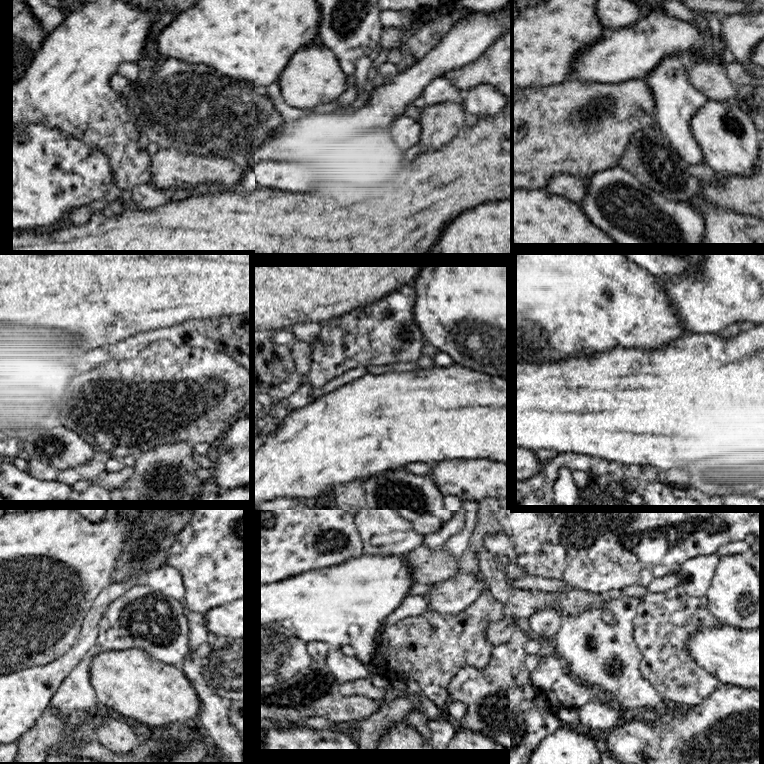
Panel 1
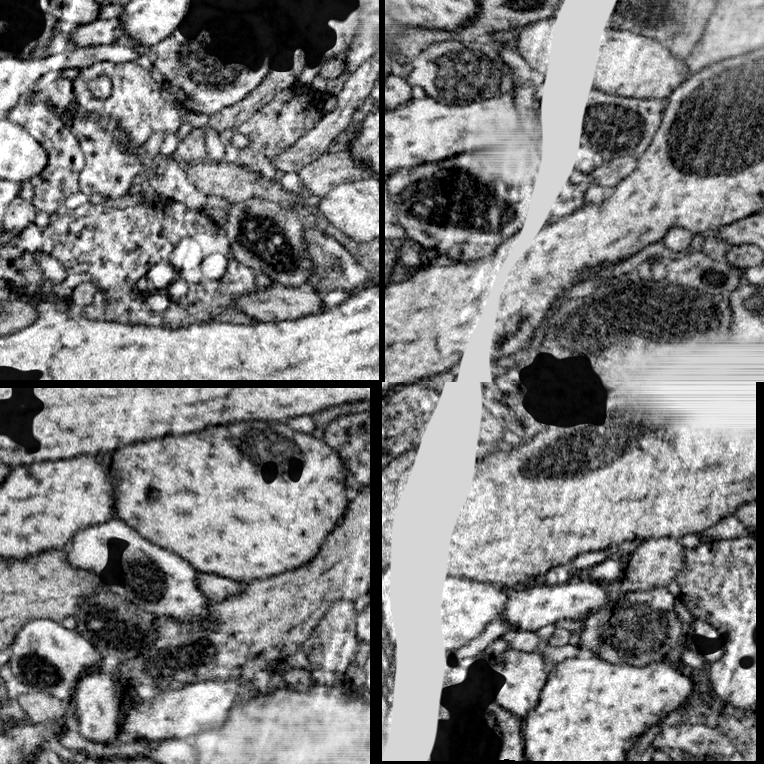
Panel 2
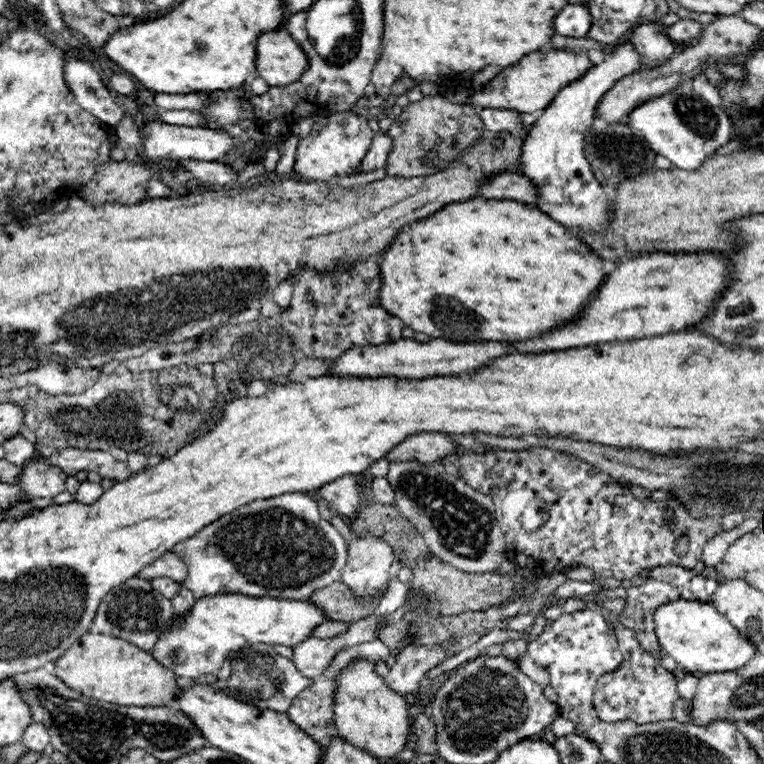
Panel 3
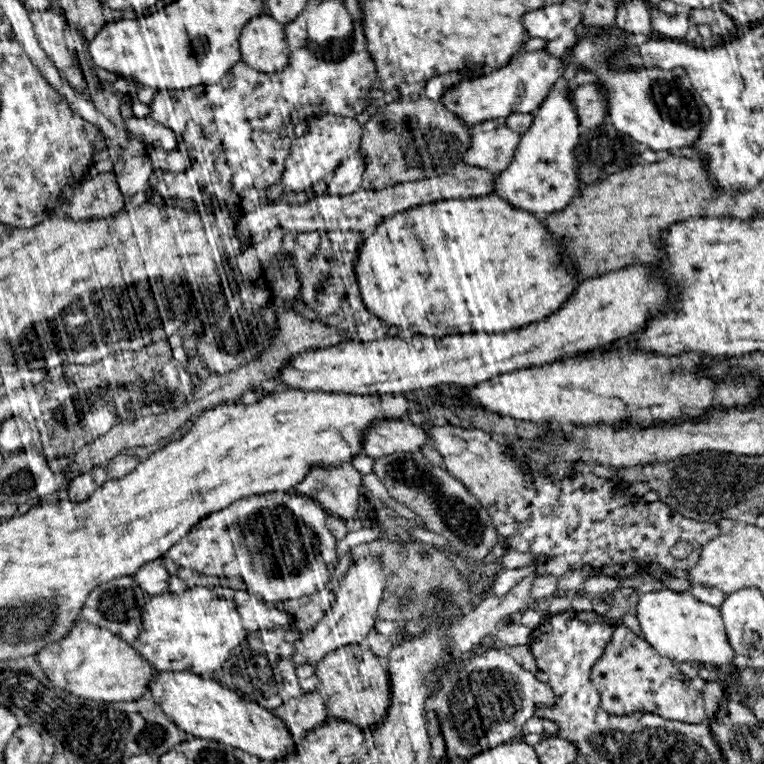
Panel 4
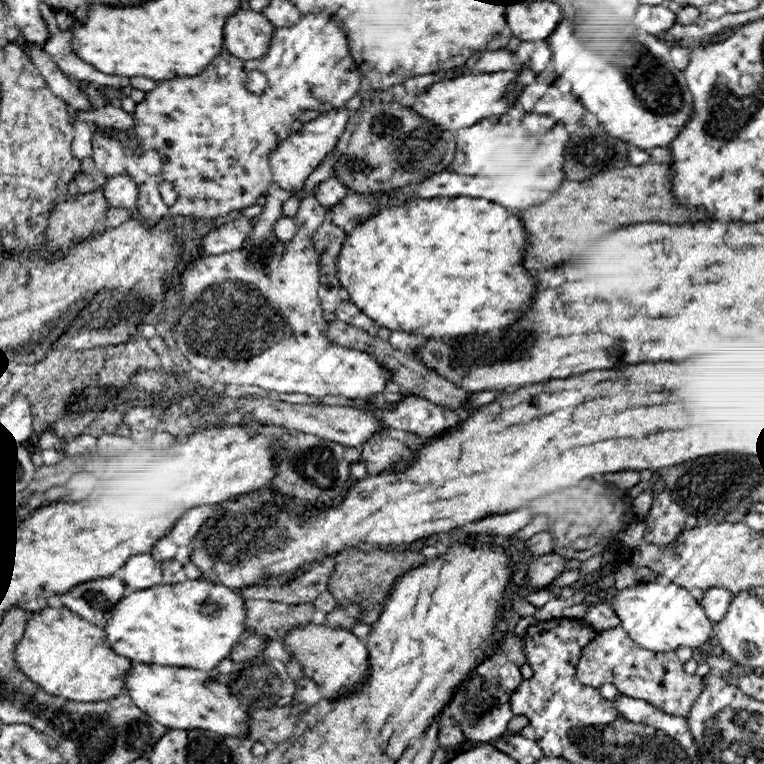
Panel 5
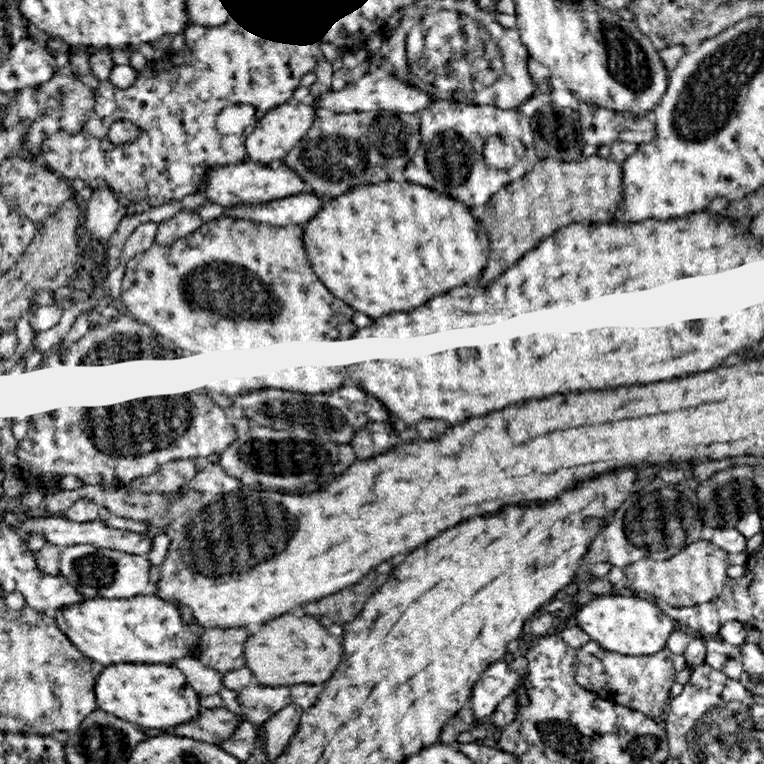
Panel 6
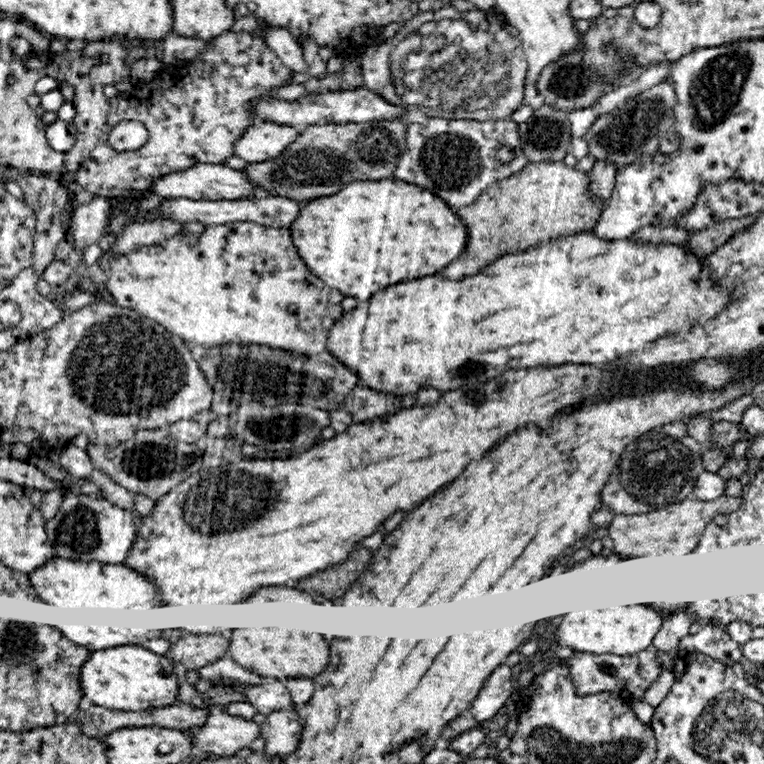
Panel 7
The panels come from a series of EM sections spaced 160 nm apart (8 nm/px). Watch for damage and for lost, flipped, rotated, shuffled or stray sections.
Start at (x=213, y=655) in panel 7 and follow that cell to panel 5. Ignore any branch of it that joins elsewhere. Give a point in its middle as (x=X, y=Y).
(x=272, y=620)

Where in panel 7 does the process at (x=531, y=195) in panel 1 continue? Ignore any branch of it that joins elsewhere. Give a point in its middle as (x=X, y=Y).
(x=374, y=233)

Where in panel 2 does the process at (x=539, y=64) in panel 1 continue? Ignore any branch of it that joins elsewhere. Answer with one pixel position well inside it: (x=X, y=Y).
(x=266, y=740)

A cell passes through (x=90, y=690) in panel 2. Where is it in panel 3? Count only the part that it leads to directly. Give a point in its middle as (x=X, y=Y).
(x=655, y=49)

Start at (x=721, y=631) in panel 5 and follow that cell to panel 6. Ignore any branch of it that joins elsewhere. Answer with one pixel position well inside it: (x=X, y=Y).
(x=760, y=676)

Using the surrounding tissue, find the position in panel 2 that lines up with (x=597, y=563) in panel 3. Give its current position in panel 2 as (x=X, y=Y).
(x=123, y=218)

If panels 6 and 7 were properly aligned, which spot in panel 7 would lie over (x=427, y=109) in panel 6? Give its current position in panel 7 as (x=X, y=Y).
(x=430, y=120)

